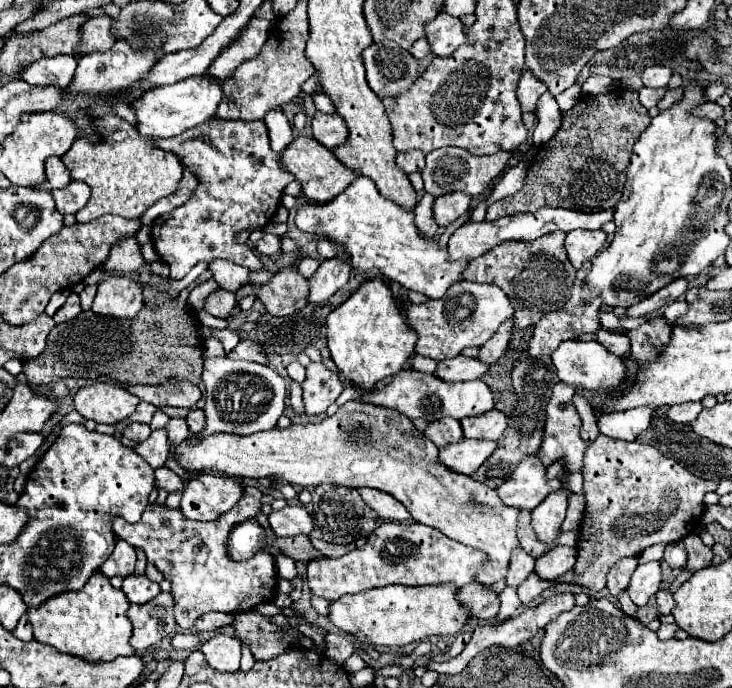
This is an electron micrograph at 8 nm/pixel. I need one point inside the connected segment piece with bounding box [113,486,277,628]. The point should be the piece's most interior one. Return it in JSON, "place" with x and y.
{"place":[192,555]}

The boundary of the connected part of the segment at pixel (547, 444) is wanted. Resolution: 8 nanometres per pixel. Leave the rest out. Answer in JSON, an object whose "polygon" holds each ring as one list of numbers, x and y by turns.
{"polygon":[[557,384,553,388,553,394,551,394,551,400,547,404,547,422,545,422,545,438,543,438,543,444,541,444,541,450,537,452,537,456,543,458,545,466,551,466,553,462,559,462,563,460,565,462,565,468,569,472,581,472,583,470,583,456,585,456,585,450,587,450,587,444,581,440,581,418,579,418,579,412,577,408,573,406,573,388,571,386,565,386,565,384]]}

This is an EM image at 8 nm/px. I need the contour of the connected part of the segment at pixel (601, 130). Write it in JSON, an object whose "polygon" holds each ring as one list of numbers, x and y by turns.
{"polygon":[[615,88,609,94,581,98,571,110,563,112,561,128,539,148,535,162,527,170,523,188,487,206,487,220,493,222,511,214,537,212,545,206,583,212,615,208,627,180,633,142,649,122,651,116,647,108,641,106,635,90]]}

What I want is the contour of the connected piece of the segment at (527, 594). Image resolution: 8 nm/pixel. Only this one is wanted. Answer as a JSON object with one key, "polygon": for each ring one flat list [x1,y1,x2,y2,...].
{"polygon":[[531,574,529,580,525,580,525,584,521,584,521,586,517,588,517,596,519,596,519,600,521,600,523,604,529,604,529,602,531,602,533,598,537,598,545,588,547,588,547,584,545,584,545,582,539,582,539,578,537,578,535,574]]}

